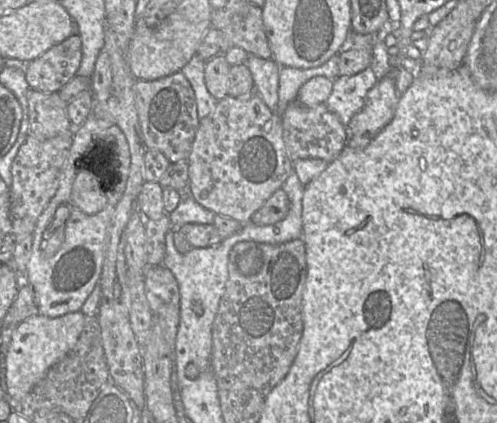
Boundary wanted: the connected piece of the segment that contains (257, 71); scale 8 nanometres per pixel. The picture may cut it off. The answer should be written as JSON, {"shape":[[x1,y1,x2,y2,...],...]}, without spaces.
{"shape":[[248,55,244,64,249,69,254,92,258,94,266,106,278,115,278,82,280,66,272,59,264,59,255,55]]}

